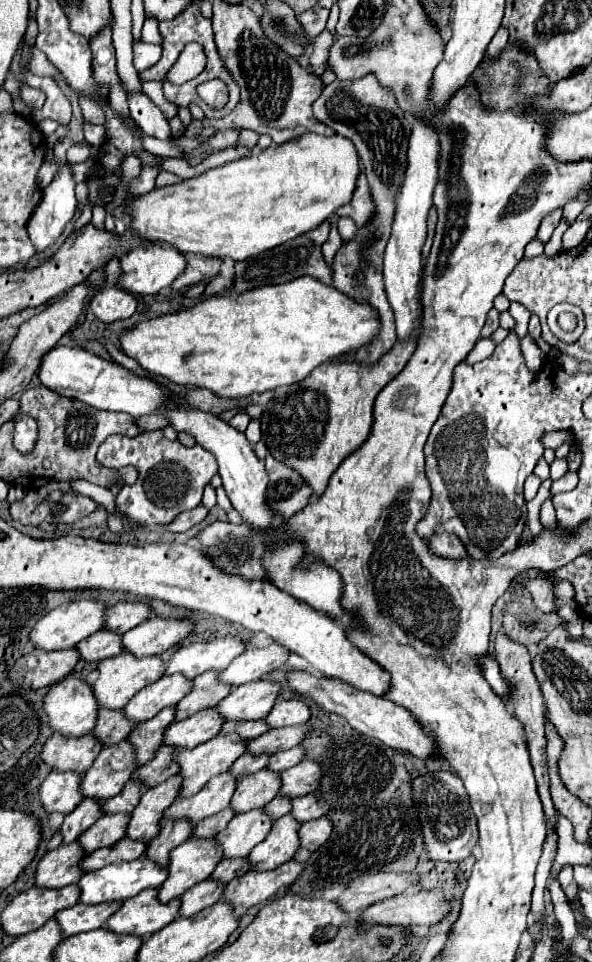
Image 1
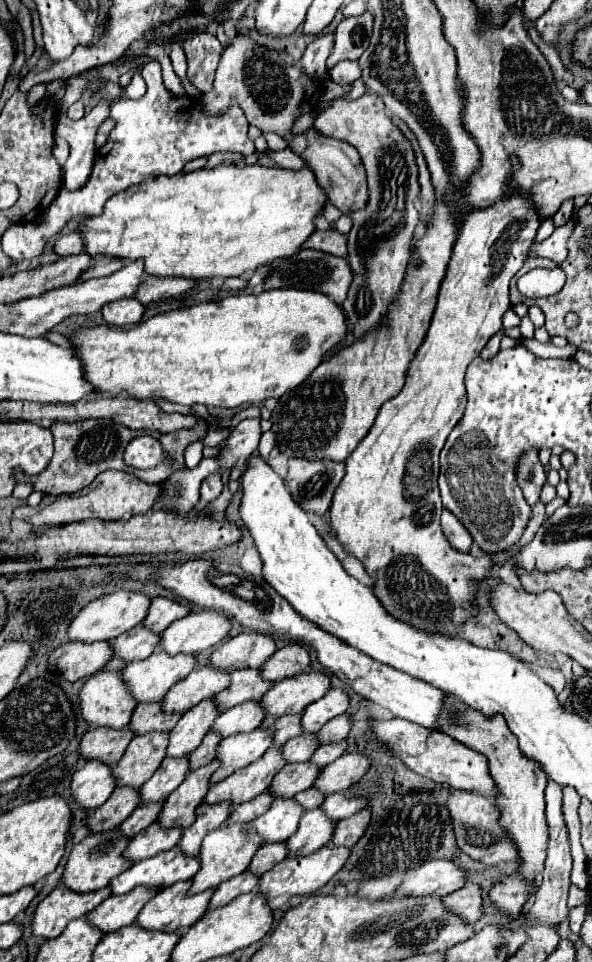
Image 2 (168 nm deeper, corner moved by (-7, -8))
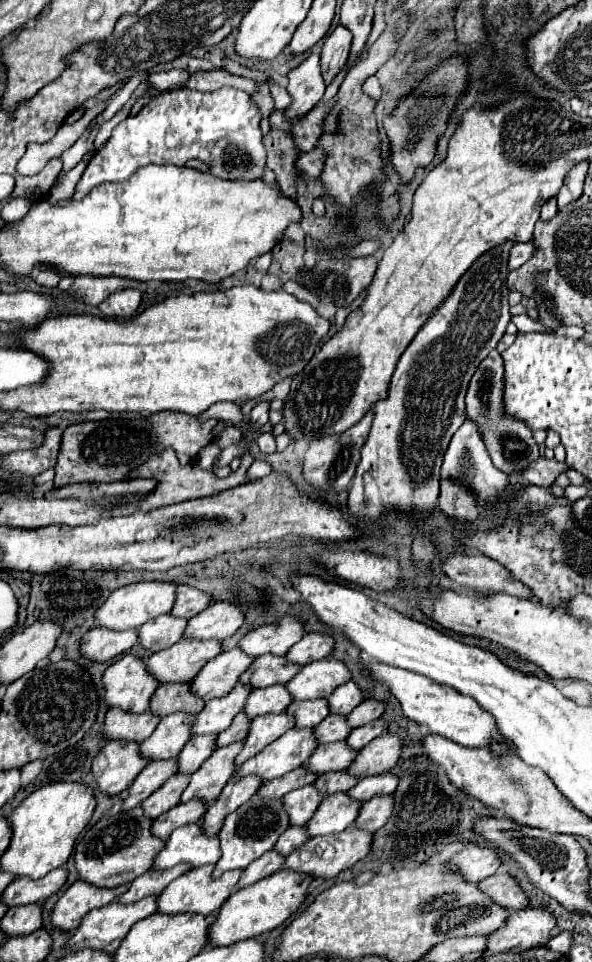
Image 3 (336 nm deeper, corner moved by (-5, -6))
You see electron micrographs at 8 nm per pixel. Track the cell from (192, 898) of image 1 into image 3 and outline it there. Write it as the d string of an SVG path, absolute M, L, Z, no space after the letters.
M268 851L262 857L258 857L256 861L252 861L252 865L248 865L248 869L244 869L242 879L238 881L238 887L248 887L272 873L276 873L284 863L284 855L276 853L276 851Z

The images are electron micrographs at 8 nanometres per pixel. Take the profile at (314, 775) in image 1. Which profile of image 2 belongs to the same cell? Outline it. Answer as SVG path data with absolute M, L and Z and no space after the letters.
M346 753L346 755L338 757L334 763L326 765L318 773L312 787L322 791L322 795L346 791L350 785L354 785L366 773L368 765L370 765L370 761L364 755Z

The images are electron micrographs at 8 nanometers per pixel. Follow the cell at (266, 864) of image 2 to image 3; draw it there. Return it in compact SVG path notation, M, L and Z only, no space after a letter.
M288 827L286 833L280 835L280 841L274 845L274 849L280 851L282 855L290 855L294 849L304 845L308 839L310 837L308 833L304 833L304 827Z

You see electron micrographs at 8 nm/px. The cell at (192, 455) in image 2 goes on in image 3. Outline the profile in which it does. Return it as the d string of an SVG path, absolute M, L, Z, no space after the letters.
M210 443L210 445L206 445L202 451L200 451L200 455L198 455L198 465L202 467L202 469L212 469L212 465L218 461L218 457L220 457L220 447L216 445L216 443Z

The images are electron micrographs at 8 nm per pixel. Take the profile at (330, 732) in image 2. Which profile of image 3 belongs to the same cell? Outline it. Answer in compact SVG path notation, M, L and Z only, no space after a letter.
M366 699L364 703L360 703L350 715L348 715L348 723L352 727L360 727L360 725L366 725L378 717L382 717L384 713L384 703L382 701L376 701L376 699Z

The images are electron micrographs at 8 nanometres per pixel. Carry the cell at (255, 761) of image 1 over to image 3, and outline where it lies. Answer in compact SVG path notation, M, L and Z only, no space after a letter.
M328 715L320 725L316 725L314 735L318 739L318 743L334 743L340 739L346 739L348 733L352 731L352 727L346 721L346 715Z

